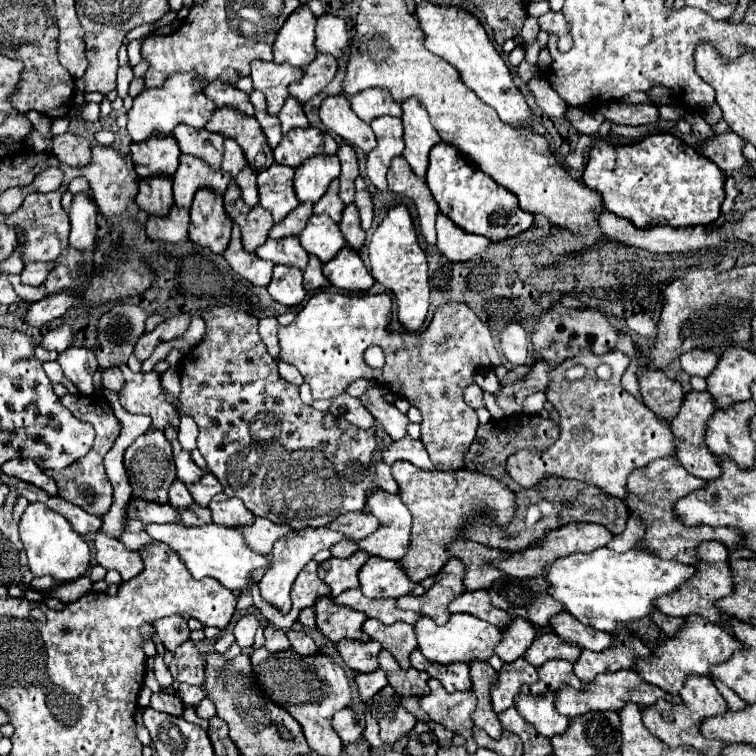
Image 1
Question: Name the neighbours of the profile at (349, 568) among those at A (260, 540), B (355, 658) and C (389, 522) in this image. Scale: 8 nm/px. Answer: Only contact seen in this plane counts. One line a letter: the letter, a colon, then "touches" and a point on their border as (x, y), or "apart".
A: apart
B: apart
C: touches (364, 551)

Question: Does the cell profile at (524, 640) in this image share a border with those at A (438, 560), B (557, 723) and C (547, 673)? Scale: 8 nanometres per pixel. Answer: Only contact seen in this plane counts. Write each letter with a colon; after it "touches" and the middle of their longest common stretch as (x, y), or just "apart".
A: apart
B: apart
C: apart

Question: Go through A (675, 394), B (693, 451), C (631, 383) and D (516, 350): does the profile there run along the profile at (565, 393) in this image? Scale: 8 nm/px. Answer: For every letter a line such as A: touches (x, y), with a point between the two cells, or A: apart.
A: touches (654, 412)
B: touches (672, 438)
C: touches (623, 386)
D: apart

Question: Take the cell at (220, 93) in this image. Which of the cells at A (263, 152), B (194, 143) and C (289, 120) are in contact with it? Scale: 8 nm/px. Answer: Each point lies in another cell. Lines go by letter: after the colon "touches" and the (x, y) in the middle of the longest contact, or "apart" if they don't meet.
A: touches (236, 109)
B: apart
C: apart

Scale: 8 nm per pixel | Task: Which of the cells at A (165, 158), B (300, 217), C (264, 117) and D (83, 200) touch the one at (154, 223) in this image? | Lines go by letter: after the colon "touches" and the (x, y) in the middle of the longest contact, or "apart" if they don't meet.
A: apart
B: apart
C: apart
D: apart

